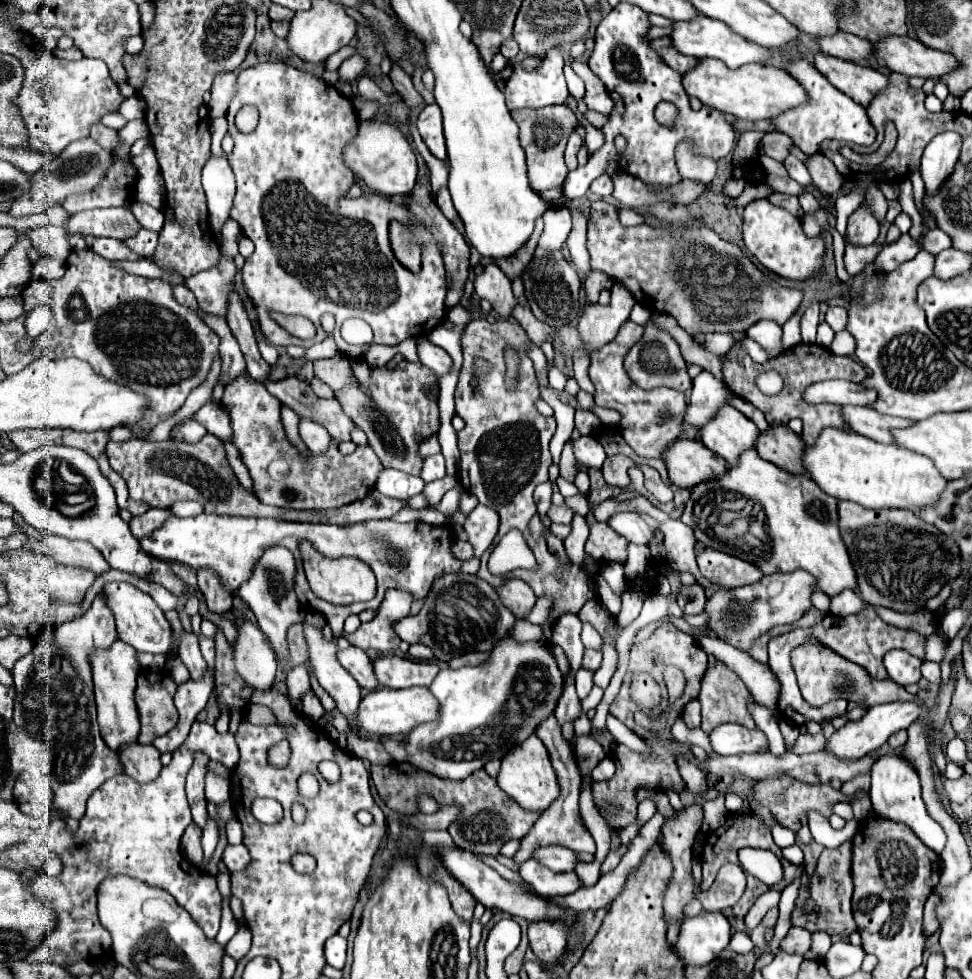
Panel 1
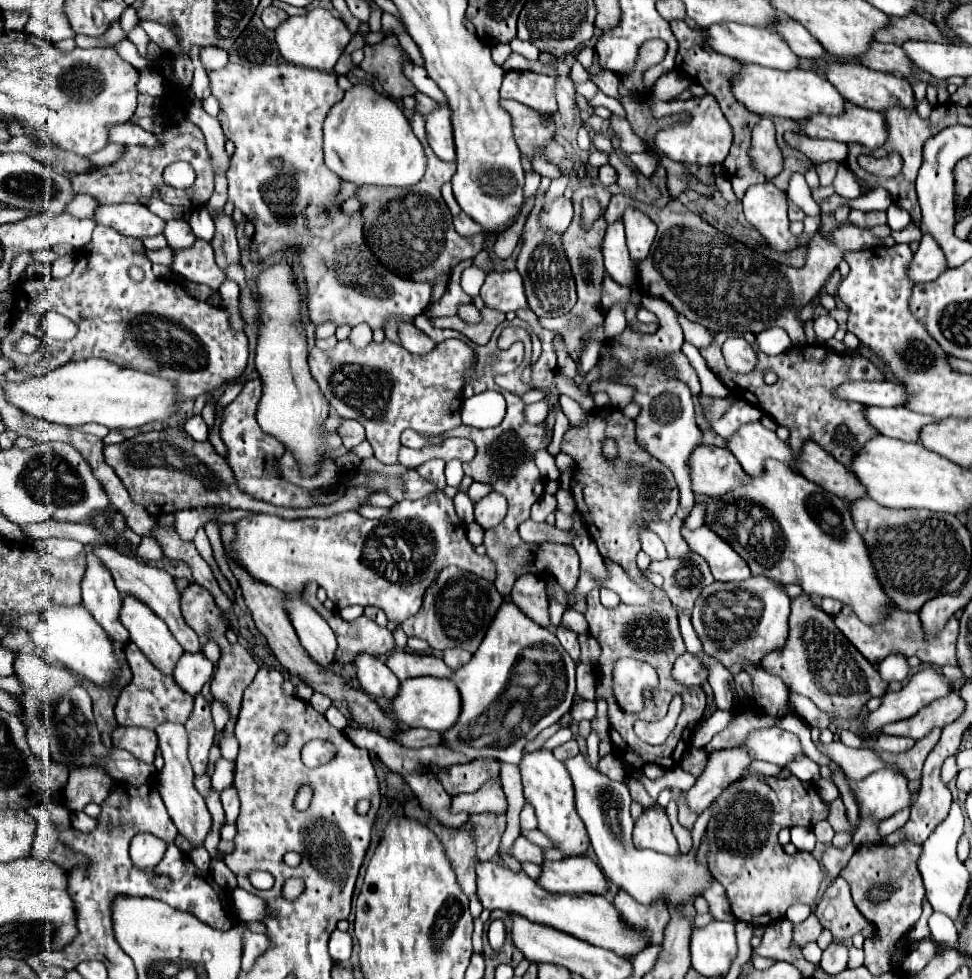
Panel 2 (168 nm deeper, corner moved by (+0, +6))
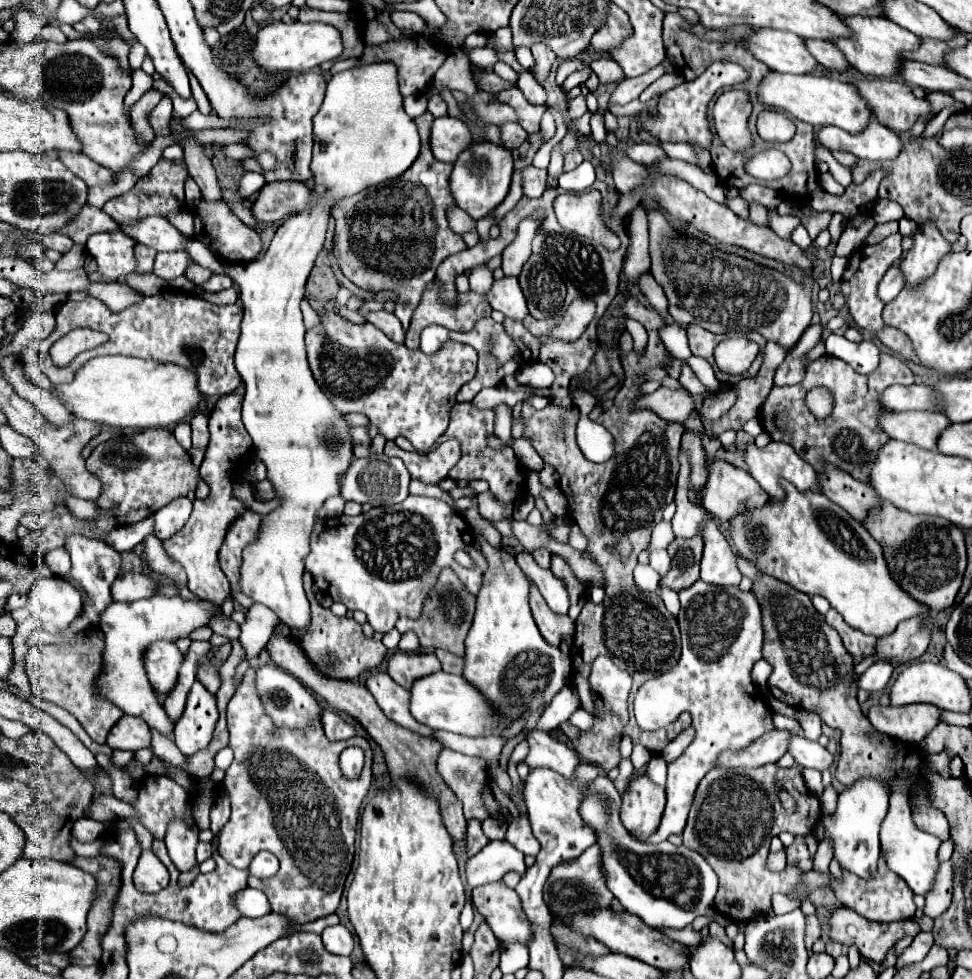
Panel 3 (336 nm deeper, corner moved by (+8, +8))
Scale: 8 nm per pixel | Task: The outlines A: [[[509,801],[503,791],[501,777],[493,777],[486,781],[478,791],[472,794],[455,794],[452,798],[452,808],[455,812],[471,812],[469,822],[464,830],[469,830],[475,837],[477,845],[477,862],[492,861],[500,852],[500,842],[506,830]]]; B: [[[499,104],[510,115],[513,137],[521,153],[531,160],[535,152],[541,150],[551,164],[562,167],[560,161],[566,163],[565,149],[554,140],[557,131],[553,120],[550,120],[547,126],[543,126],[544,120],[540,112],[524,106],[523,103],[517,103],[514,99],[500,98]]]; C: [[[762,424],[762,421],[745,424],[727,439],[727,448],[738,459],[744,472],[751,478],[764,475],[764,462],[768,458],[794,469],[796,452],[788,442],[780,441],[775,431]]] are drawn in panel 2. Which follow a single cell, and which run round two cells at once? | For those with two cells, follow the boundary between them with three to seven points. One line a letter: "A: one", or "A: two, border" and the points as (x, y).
A: two, border (472, 814), (487, 811), (505, 816)
B: one
C: one

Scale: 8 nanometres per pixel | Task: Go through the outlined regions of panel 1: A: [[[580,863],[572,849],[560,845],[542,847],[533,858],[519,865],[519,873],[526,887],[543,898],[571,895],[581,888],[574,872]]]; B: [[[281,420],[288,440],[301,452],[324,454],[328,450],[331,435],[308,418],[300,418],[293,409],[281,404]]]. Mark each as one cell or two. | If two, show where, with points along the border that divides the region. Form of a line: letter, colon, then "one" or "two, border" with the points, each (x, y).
A: two, border (532, 858), (535, 858), (556, 872), (573, 872)
B: two, border (301, 418), (297, 425), (298, 433), (308, 450)

